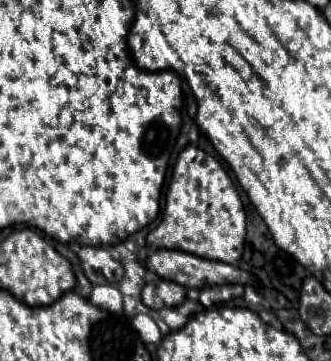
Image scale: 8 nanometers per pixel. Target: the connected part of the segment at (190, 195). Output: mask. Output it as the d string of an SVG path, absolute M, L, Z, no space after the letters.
M214 156L204 158L202 166L192 160L182 160L174 172L166 192L166 206L160 224L148 234L148 244L154 248L182 250L208 260L232 264L242 256L246 236L246 214L240 196Z

